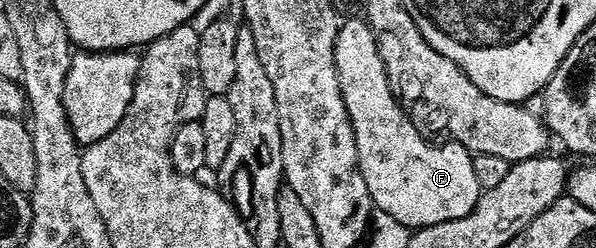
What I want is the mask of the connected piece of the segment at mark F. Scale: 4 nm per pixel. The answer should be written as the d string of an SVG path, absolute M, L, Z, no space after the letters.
M362 18L351 19L348 23L346 20L340 26L335 46L335 64L341 93L355 134L359 168L365 177L365 185L369 185L372 204L389 217L393 217L393 221L408 229L432 227L441 225L445 221L457 221L461 217L469 217L481 194L471 152L466 151L460 143L447 141L442 145L436 145L419 134L407 118L406 111L399 106L395 94L391 92L385 65L377 49L377 41L373 37L371 26Z

